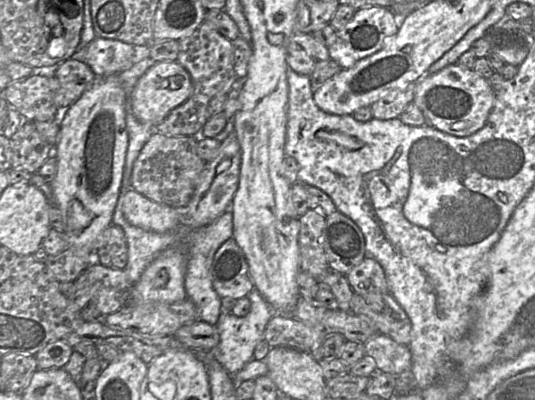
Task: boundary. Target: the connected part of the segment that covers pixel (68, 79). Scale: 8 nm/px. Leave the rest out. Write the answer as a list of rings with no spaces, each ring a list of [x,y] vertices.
[[[75,58],[59,64],[53,76],[59,82],[59,89],[54,93],[54,103],[58,108],[69,108],[97,79],[85,62]]]

